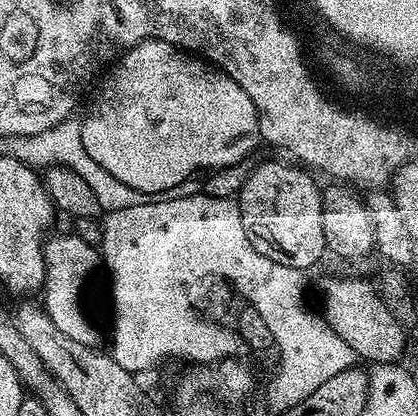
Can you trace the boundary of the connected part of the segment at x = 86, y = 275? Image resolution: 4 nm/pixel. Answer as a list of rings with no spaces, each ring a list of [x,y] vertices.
[[[74,231],[48,236],[43,242],[43,258],[45,259],[45,279],[41,290],[41,304],[47,313],[69,335],[69,339],[77,339],[77,343],[95,347],[100,343],[99,329],[87,318],[83,310],[83,284],[91,277],[95,268],[100,268],[101,253],[98,248],[85,239],[81,239]]]

